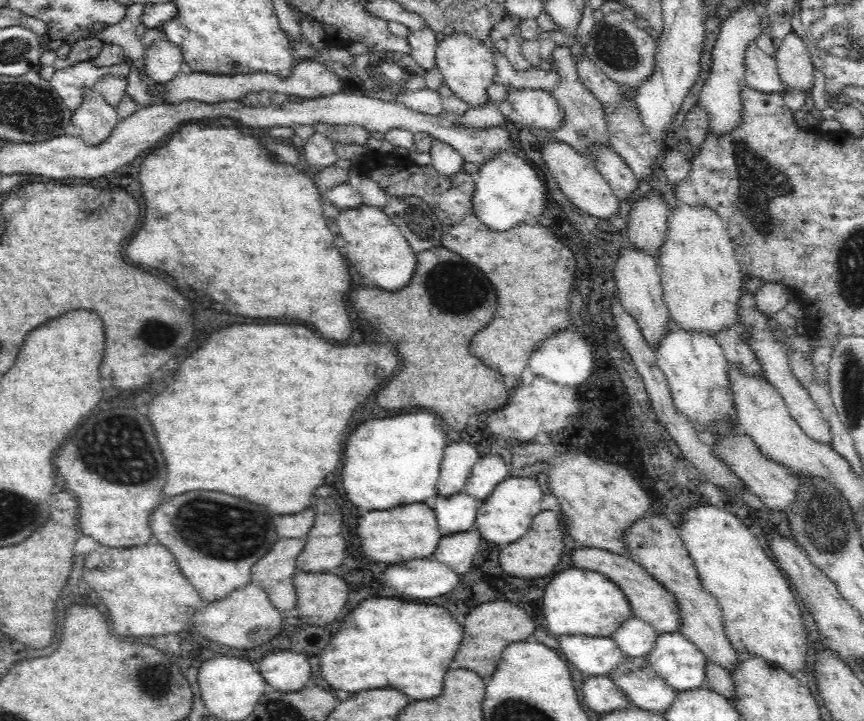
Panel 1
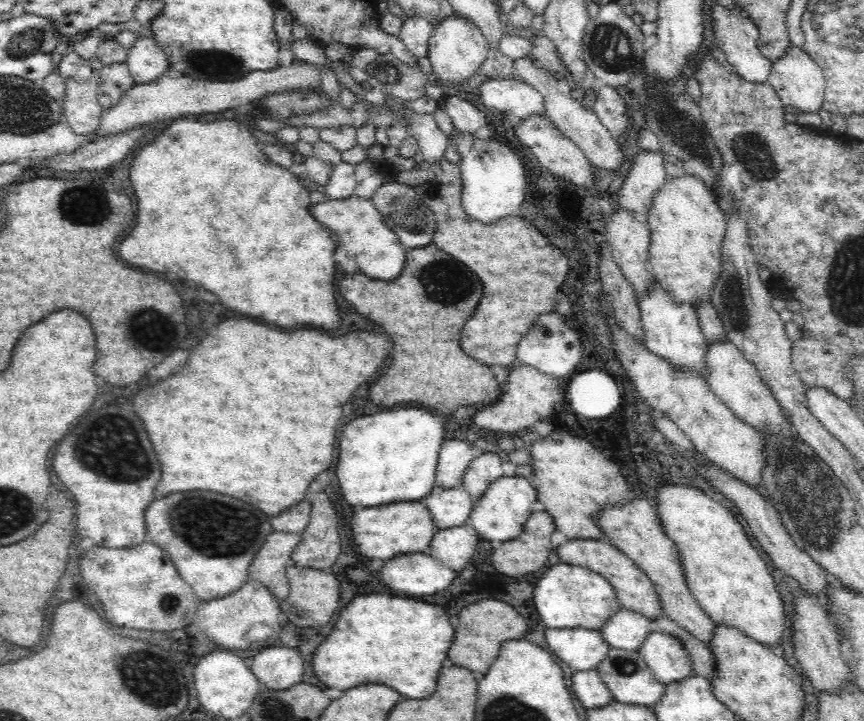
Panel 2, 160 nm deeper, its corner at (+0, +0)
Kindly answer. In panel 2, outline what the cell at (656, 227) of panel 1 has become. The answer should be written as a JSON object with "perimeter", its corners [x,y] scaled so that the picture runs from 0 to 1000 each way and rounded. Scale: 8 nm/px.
{"perimeter":[[[738,208],[729,225],[728,237],[715,264],[714,280],[729,294],[743,298],[748,307],[755,272],[769,255],[772,239],[766,215],[759,209]]]}

